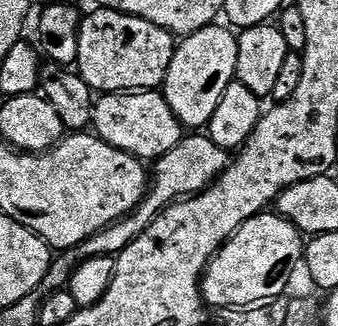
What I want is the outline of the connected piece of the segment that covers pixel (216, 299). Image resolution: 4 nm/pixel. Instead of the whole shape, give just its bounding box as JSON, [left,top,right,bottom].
[201,213,305,309]

